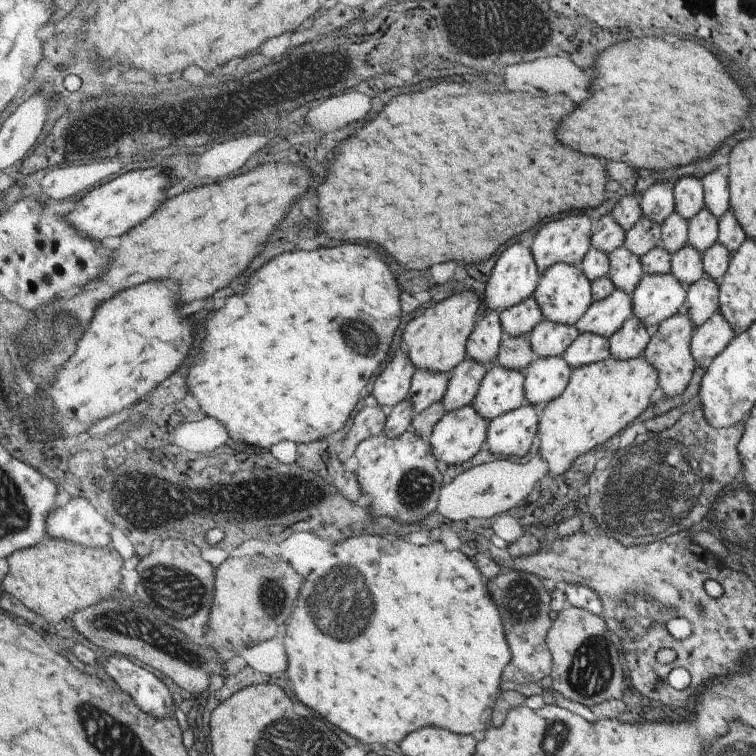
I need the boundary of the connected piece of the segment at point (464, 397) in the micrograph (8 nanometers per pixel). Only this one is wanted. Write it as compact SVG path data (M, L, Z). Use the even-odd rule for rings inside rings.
M467 357L451 374L450 386L443 400L446 410L456 412L466 406L472 406L491 367L491 364Z

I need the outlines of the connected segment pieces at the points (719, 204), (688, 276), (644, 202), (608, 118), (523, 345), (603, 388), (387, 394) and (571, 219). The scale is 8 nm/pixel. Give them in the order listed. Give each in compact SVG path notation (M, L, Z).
M725 169L707 172L701 181L705 196L705 205L714 218L722 218L729 209L729 180Z
M686 245L671 254L671 273L686 288L698 282L704 274L702 255L692 246Z
M658 179L656 184L646 188L639 203L644 216L662 226L664 220L675 211L673 185Z
M645 36L616 42L602 50L592 66L592 98L560 124L558 138L572 150L612 158L648 172L710 159L722 140L734 134L748 116L748 98L726 74L724 66L700 44L674 36Z
M507 335L502 343L498 364L510 370L526 372L538 359L530 336Z
M609 356L604 362L575 368L566 392L543 407L538 439L541 457L554 474L564 474L580 456L636 420L648 408L657 387L658 372L643 356L624 362Z
M398 351L384 369L384 374L377 378L371 396L376 398L382 408L391 411L408 399L417 372L408 351Z
M586 211L582 212L580 216L568 216L562 218L560 222L550 222L546 224L538 236L536 236L536 244L532 248L538 262L538 268L542 274L546 274L552 266L564 262L564 264L571 264L582 268L584 259L592 250L592 218Z

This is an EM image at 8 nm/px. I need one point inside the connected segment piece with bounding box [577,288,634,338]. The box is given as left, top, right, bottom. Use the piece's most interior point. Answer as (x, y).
(606, 317)

